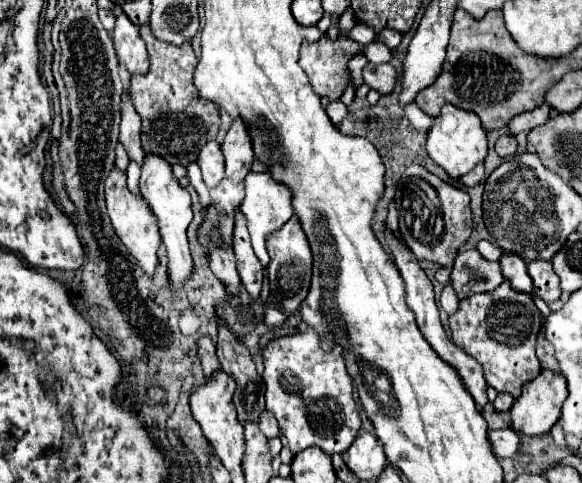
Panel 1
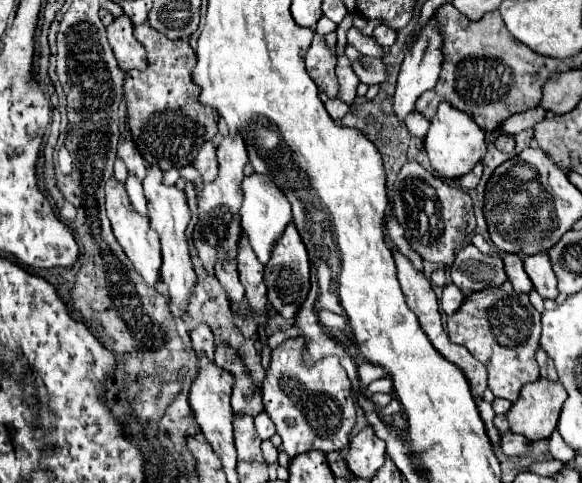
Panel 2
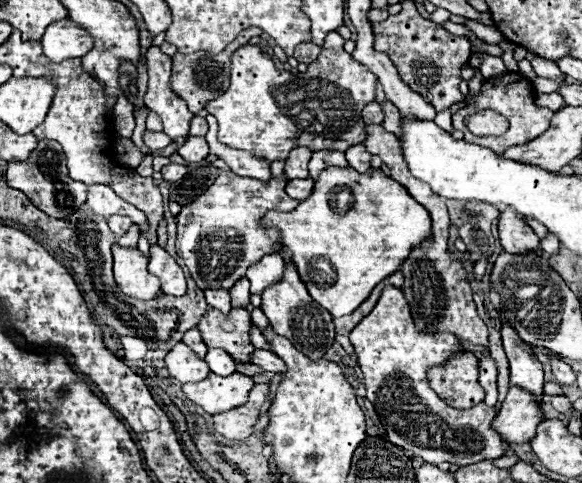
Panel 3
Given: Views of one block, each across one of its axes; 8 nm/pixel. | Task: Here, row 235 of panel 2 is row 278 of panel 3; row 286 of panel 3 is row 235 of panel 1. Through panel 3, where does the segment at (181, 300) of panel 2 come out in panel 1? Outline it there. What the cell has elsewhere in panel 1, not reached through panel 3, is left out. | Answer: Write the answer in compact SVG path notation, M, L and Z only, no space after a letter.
M146 154L142 162L142 176L140 176L140 192L144 200L150 204L152 212L158 218L158 228L162 242L166 246L166 256L168 256L168 276L176 288L182 286L182 282L190 276L192 272L192 258L188 250L188 238L186 238L186 228L192 222L192 208L190 208L190 194L186 188L178 184L178 180L172 174L172 166L164 160L158 158L156 154Z

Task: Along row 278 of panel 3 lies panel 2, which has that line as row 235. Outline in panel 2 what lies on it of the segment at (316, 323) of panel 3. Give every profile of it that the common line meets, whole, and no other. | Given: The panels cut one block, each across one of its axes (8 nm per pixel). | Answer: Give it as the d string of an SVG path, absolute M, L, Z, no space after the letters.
M290 222L286 226L282 238L278 242L274 242L272 258L264 268L264 282L268 288L268 300L276 308L276 312L284 318L294 318L310 290L310 260L308 260L306 246L304 246L294 222Z

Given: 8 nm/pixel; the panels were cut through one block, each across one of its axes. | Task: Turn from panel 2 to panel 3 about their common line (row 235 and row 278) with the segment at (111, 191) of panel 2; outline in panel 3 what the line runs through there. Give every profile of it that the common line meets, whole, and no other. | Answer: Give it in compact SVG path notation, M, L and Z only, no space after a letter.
M114 244L114 280L116 286L130 298L152 300L160 294L160 284L148 272L148 260L136 248L122 248Z

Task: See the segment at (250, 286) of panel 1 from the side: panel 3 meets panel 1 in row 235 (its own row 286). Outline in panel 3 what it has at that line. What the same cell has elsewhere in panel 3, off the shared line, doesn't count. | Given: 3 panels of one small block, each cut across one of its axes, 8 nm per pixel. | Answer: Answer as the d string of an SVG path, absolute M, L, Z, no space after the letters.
M246 278L238 280L238 284L234 284L234 288L230 288L232 294L232 308L246 308L250 304L250 284Z

